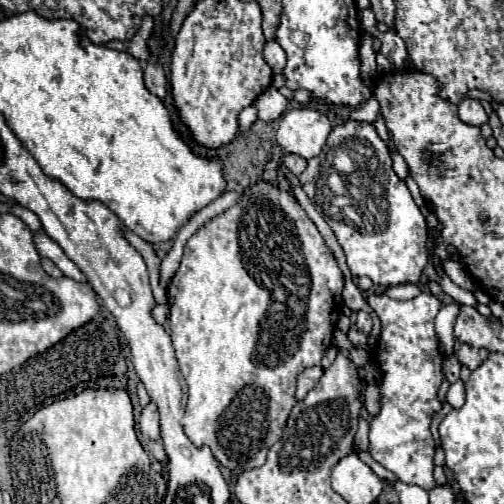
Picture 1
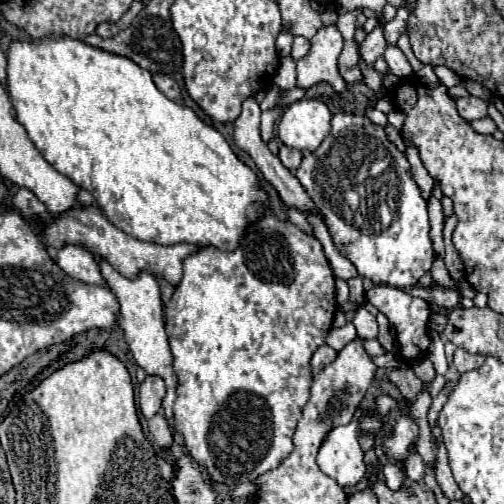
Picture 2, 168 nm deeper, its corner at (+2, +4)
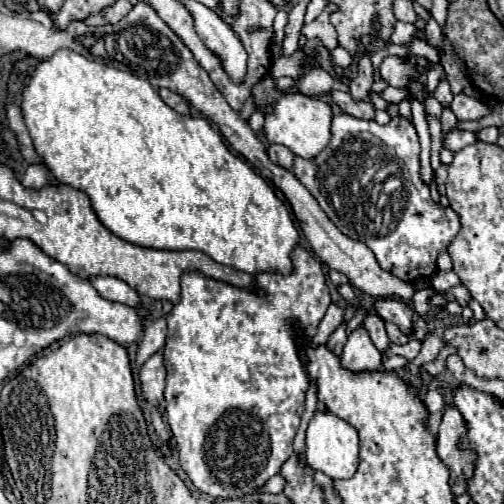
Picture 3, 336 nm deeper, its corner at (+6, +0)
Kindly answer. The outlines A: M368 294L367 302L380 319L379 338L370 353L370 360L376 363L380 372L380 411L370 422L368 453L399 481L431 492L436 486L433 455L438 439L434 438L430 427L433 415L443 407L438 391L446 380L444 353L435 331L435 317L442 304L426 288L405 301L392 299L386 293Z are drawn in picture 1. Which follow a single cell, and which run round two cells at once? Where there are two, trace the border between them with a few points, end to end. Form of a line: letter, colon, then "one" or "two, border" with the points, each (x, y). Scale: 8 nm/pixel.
A: one

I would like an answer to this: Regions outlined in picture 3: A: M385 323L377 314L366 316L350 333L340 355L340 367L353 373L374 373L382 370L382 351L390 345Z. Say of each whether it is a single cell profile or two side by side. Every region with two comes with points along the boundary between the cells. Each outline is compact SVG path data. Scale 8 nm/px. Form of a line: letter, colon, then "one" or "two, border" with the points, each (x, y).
A: two, border (362, 323), (362, 327), (372, 344), (381, 352)

